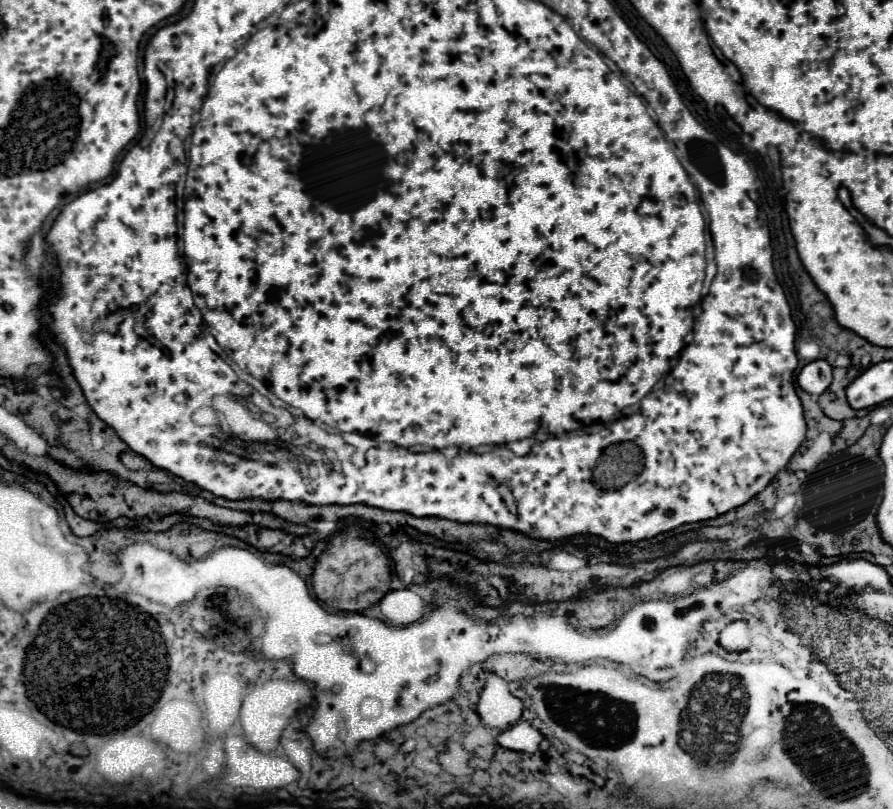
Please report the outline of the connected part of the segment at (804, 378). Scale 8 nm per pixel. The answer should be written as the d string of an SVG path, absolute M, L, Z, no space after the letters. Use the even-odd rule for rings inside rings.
M818 359L818 361L804 365L796 379L798 379L800 389L804 389L806 393L822 395L832 383L832 367L828 365L828 361Z

